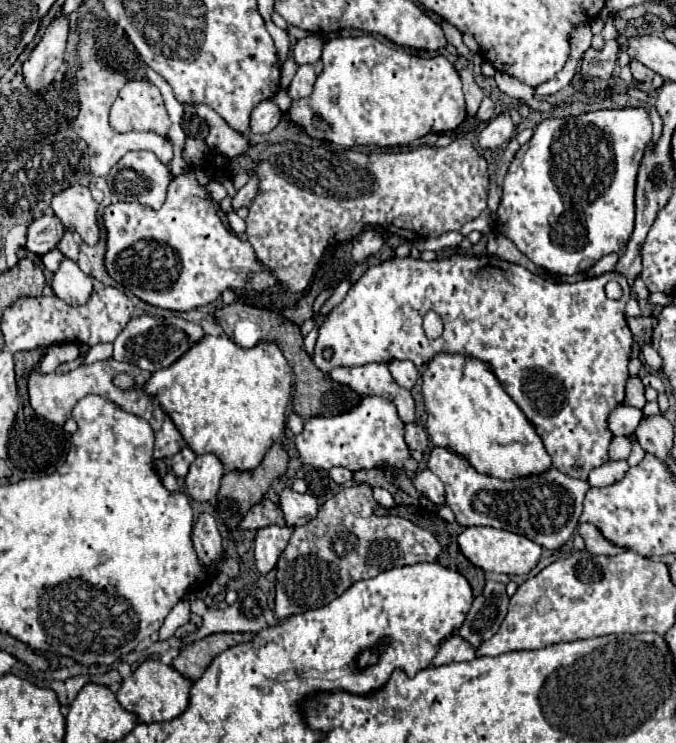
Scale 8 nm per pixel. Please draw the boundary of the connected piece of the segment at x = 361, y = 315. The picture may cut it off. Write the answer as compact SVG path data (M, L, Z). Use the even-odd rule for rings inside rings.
M456 254L456 256L450 256L450 258L442 258L442 260L432 260L432 262L424 262L424 260L416 260L416 258L392 258L392 260L386 260L378 266L370 266L366 270L366 274L350 288L348 296L342 300L340 306L336 306L326 322L322 324L320 328L320 334L318 334L318 342L316 342L316 348L312 352L312 362L324 372L324 374L330 374L334 368L340 368L340 366L364 366L364 364L370 364L370 362L380 362L380 364L388 364L392 360L410 360L414 362L416 366L424 366L430 362L430 358L434 358L436 354L440 352L450 352L450 354L464 354L464 356L474 356L482 362L488 362L490 370L494 372L494 376L498 378L498 382L502 384L502 388L510 394L510 398L520 406L520 410L526 414L526 418L534 424L538 436L542 438L548 454L552 456L552 466L572 478L578 478L578 480L586 480L588 478L588 472L592 468L598 468L598 466L604 466L608 462L608 444L612 440L612 432L608 428L608 416L614 408L618 408L622 402L624 402L624 386L628 382L628 360L630 360L630 350L632 350L632 332L626 324L626 316L624 316L624 306L626 302L630 300L630 286L626 282L626 278L618 272L606 272L602 276L596 276L596 278L584 278L584 280L578 280L570 286L558 286L558 282L550 282L538 274L532 274L530 270L522 268L522 266L516 266L512 262L506 262L506 260L500 260L496 256L490 256L490 254L484 254L484 256L464 256L464 254ZM610 280L616 280L620 282L620 286L624 288L624 296L620 300L610 300L606 298L604 294L604 286L606 282ZM434 310L436 314L440 314L442 322L444 322L444 332L440 338L436 340L428 340L424 336L424 330L422 330L422 318L426 312ZM330 346L334 348L334 356L332 360L324 360L322 358L322 350Z

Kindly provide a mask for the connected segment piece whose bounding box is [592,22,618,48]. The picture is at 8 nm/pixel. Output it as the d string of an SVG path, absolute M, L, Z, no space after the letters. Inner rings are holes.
M606 22L604 30L602 30L598 36L594 36L594 38L592 38L592 46L600 48L606 40L618 40L618 28L616 28L616 24L614 24L614 22Z

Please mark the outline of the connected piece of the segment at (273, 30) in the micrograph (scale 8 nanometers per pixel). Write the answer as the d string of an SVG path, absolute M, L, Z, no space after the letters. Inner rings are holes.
M272 21L266 23L266 28L274 41L280 62L285 62L289 56L290 50L288 33L276 26Z

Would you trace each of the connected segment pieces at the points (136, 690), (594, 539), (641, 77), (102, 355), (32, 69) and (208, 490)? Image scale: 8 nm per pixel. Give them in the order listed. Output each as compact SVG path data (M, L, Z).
M146 660L132 672L130 678L122 680L116 696L128 712L134 712L138 716L140 722L164 722L180 716L188 708L190 686L192 682L170 664L164 664L160 660Z
M580 524L578 534L586 540L586 550L592 552L592 554L616 554L616 552L622 550L622 548L612 546L612 544L600 534L600 530L598 530L594 524Z
M634 60L632 62L632 76L638 80L638 82L650 82L654 78L654 72L650 68L646 68L642 62Z
M100 343L96 346L92 346L86 356L84 356L84 364L92 364L92 362L98 362L98 360L106 360L110 358L113 353L112 343Z
M58 14L46 26L42 40L22 62L22 74L30 90L44 90L50 86L56 70L62 66L66 38L68 38L68 14Z
M202 454L192 462L186 474L186 490L196 502L208 502L218 494L220 478L224 474L222 462L214 454Z

